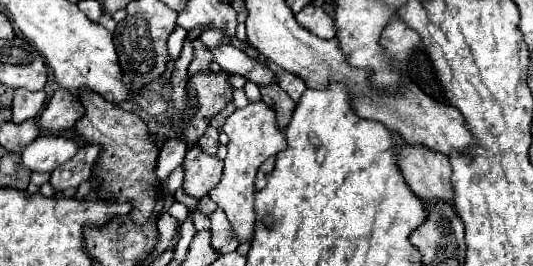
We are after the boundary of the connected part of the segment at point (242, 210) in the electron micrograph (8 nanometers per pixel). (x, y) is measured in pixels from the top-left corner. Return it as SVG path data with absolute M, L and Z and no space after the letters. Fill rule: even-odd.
M255 101L249 103L243 109L235 109L225 125L223 131L229 137L227 143L227 157L225 157L225 167L223 167L223 177L221 181L209 191L209 197L225 211L229 223L235 229L235 235L239 241L251 241L253 237L253 223L255 223L255 211L253 211L253 201L255 201L255 175L259 165L271 157L277 155L279 151L287 149L287 139L285 135L277 129L275 123L275 111L263 103Z

